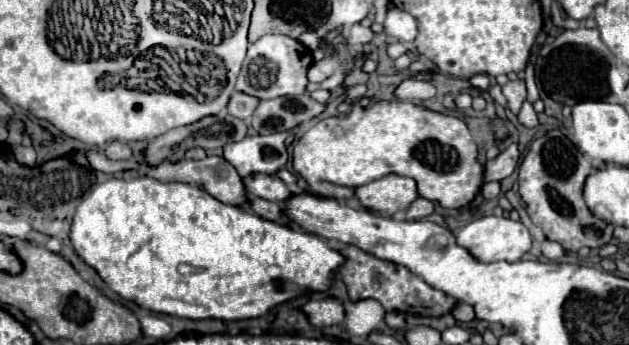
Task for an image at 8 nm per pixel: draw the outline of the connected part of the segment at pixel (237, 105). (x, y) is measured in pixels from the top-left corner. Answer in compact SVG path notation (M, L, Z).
M234 91L230 101L228 101L228 113L238 117L238 119L250 119L254 107L258 107L258 99L246 95L246 93L240 93L240 91Z

